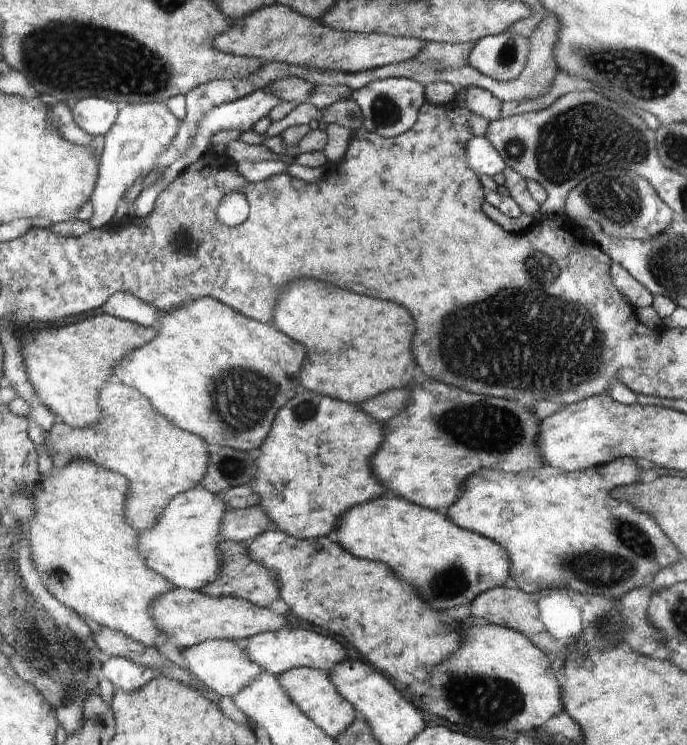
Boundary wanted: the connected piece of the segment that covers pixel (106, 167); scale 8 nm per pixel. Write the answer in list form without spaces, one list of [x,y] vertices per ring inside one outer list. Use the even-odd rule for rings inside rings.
[[[162,102],[123,104],[116,120],[104,137],[104,146],[99,160],[99,181],[91,198],[93,206],[91,228],[109,225],[124,194],[134,186],[136,180],[145,178],[158,160],[158,154],[166,150],[178,136],[181,122]]]

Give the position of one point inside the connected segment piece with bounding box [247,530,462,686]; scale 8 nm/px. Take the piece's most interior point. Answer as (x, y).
(403, 638)

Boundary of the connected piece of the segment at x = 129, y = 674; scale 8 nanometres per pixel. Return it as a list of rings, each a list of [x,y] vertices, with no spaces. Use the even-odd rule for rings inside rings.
[[[106,658],[104,662],[104,677],[112,683],[115,690],[124,690],[124,692],[136,692],[144,688],[150,680],[158,677],[156,666],[146,668],[138,666],[128,658]]]

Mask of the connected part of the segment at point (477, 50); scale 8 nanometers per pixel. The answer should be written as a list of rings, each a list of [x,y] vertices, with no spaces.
[[[511,30],[489,35],[474,43],[473,50],[468,56],[468,65],[489,78],[509,82],[519,78],[527,69],[530,47],[528,38],[512,34]]]

